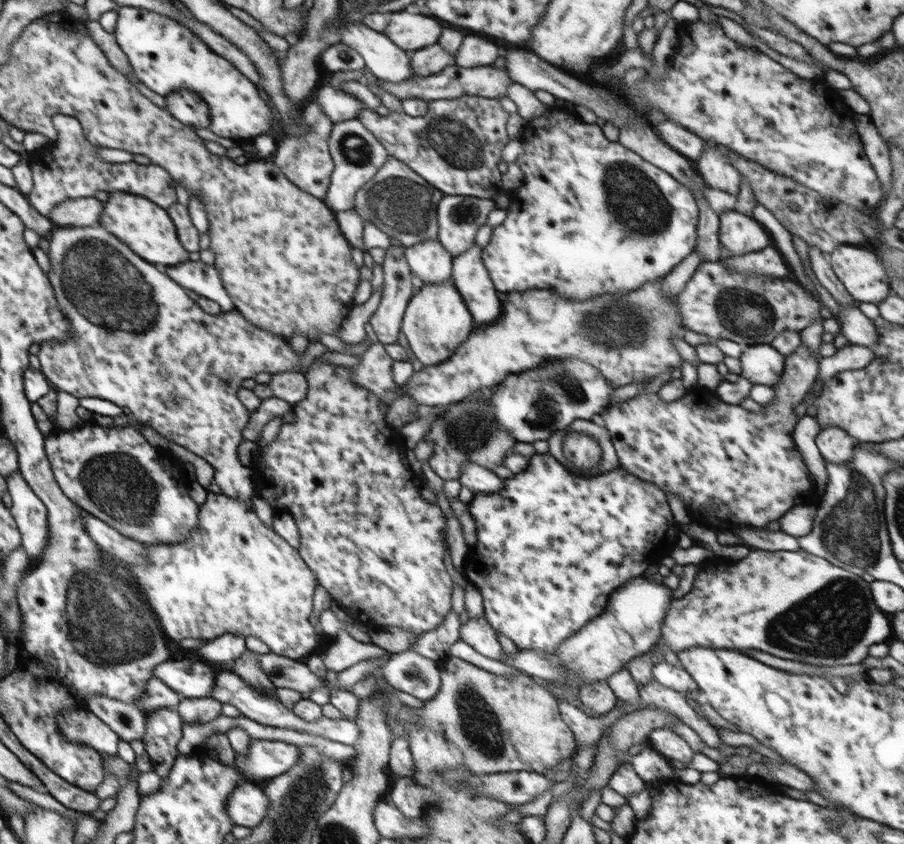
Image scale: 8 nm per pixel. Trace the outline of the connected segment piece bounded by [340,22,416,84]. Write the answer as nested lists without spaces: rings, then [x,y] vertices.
[[[344,23],[340,28],[341,43],[356,50],[380,82],[400,84],[416,78],[410,65],[412,52],[404,51],[383,33],[367,28],[364,23]]]

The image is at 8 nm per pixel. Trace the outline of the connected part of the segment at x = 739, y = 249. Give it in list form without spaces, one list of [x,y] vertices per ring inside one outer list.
[[[735,210],[719,215],[719,241],[734,257],[758,252],[774,245],[764,226],[753,217]]]

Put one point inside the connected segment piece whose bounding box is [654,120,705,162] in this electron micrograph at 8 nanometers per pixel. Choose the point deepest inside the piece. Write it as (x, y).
(680, 139)

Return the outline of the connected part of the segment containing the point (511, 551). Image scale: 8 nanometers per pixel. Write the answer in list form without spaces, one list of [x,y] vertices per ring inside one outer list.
[[[549,452],[536,453],[530,457],[526,470],[516,473],[516,476],[512,479],[502,480],[502,484],[504,484],[504,489],[500,489],[500,492],[488,493],[488,495],[476,494],[471,503],[466,504],[475,522],[478,540],[473,549],[468,548],[463,575],[480,591],[485,608],[484,618],[492,626],[494,634],[507,636],[516,644],[518,649],[555,654],[563,640],[566,640],[572,634],[576,634],[594,617],[604,613],[609,596],[619,586],[622,586],[628,580],[642,576],[650,564],[659,564],[662,559],[670,556],[677,549],[678,535],[682,532],[682,528],[674,520],[666,494],[657,485],[634,476],[620,466],[598,476],[586,477],[571,472],[566,465],[560,464]]]

